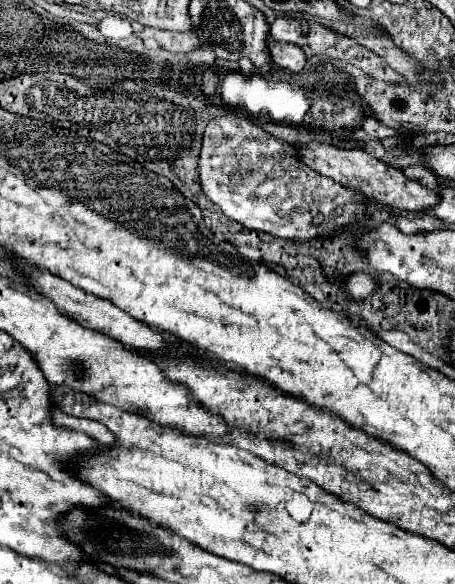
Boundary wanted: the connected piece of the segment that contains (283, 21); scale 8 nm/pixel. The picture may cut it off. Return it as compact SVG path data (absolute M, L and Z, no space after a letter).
M279 16L279 18L273 18L269 22L271 26L271 38L275 40L283 40L283 42L291 42L291 44L297 44L299 38L301 38L301 24L297 18L291 18L291 16Z

